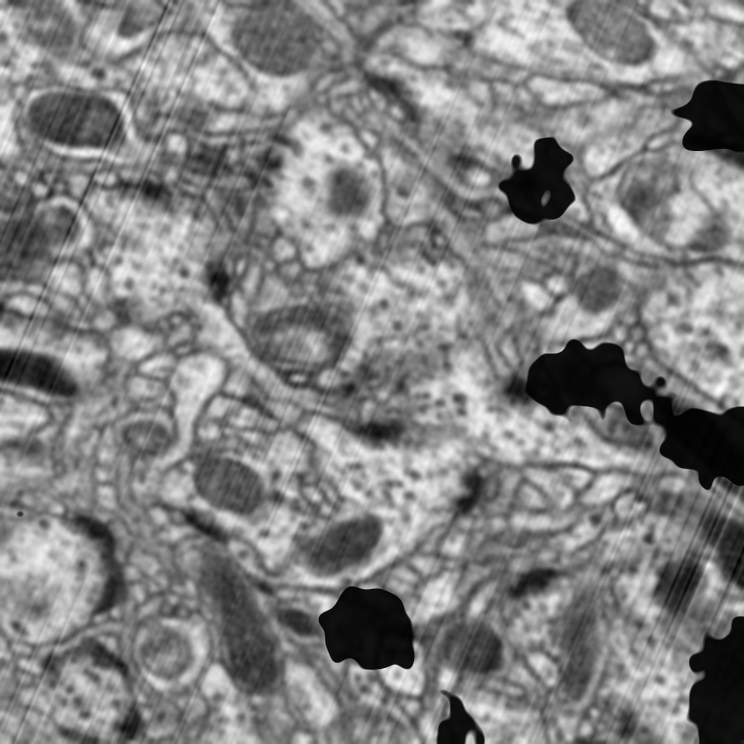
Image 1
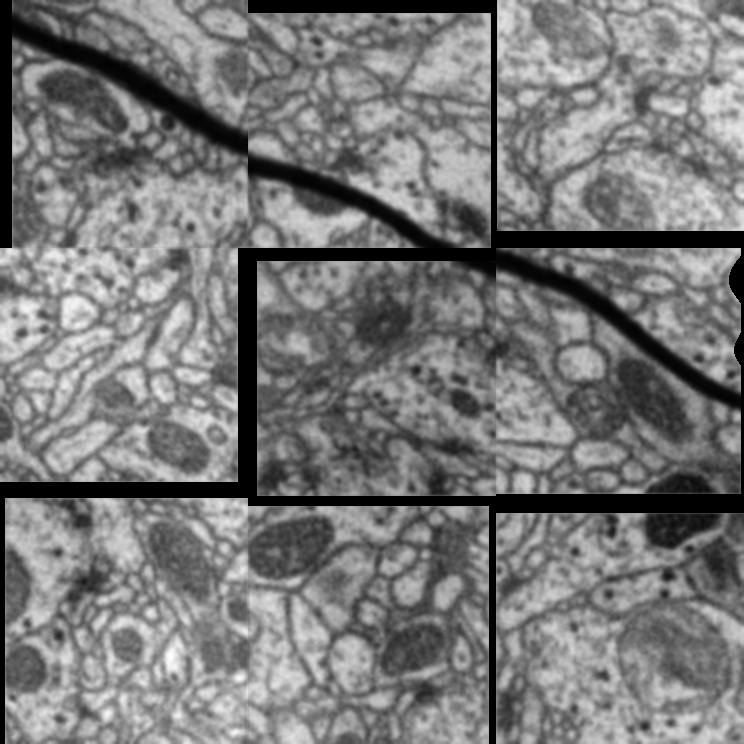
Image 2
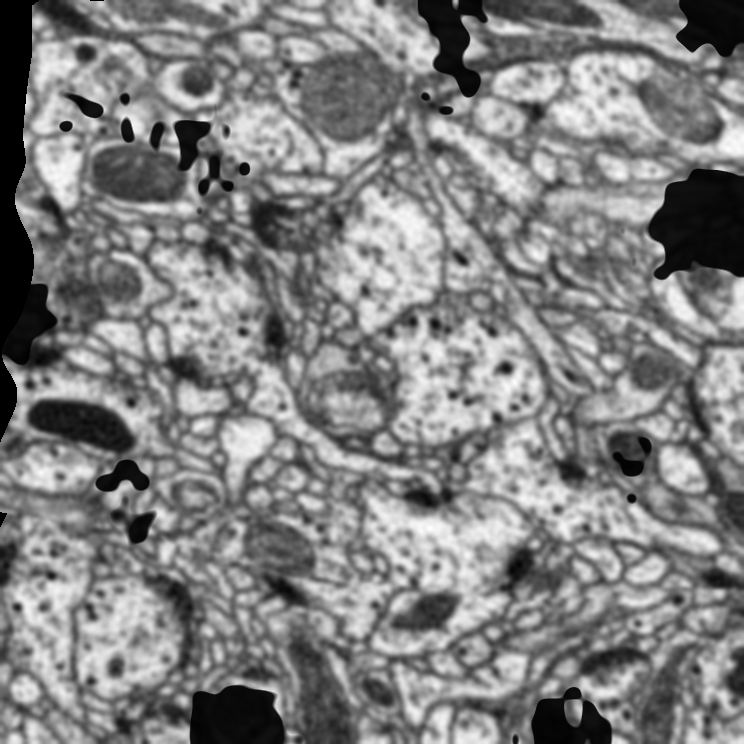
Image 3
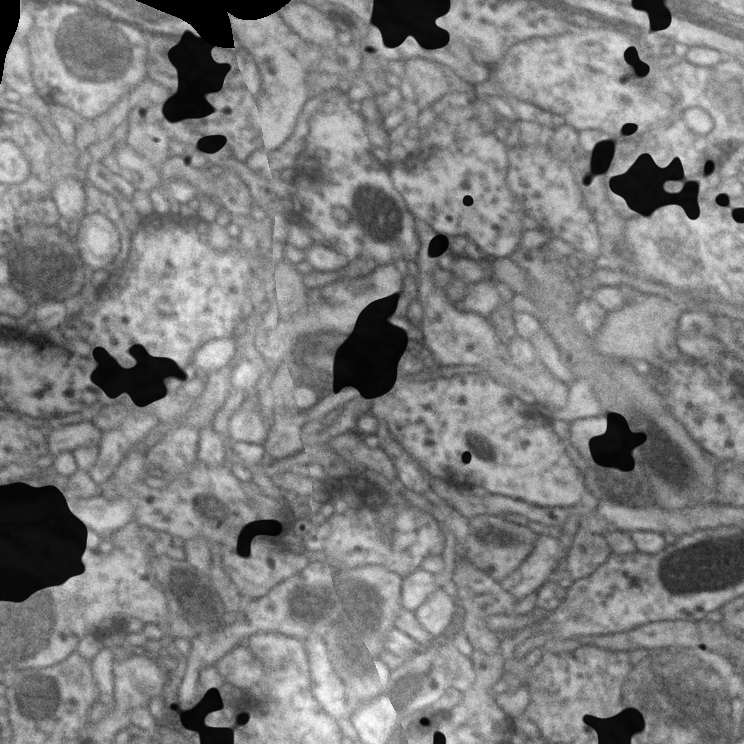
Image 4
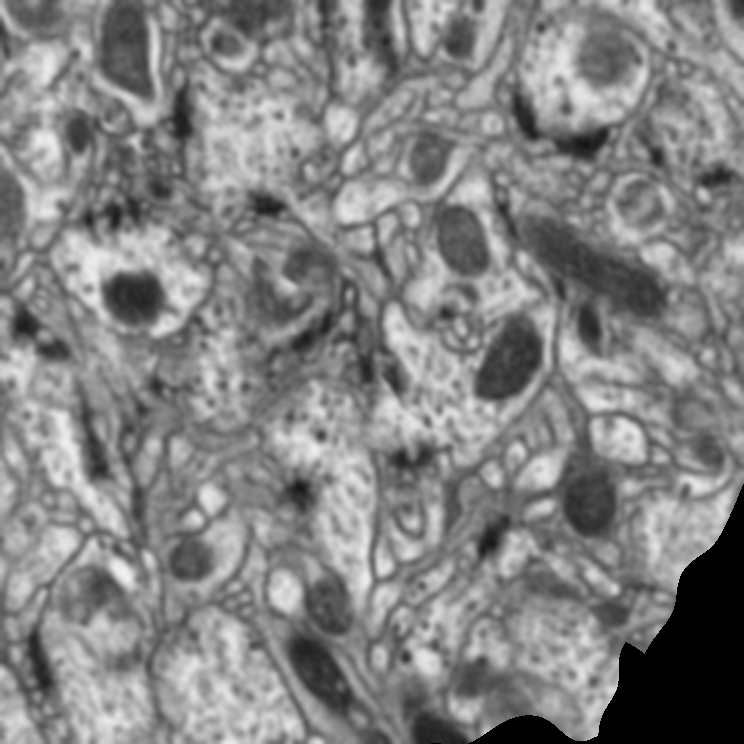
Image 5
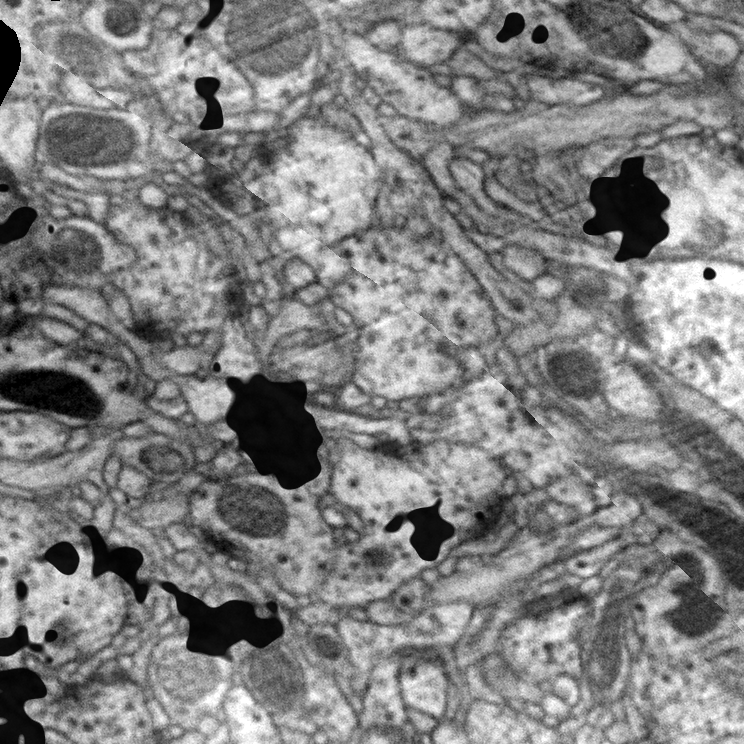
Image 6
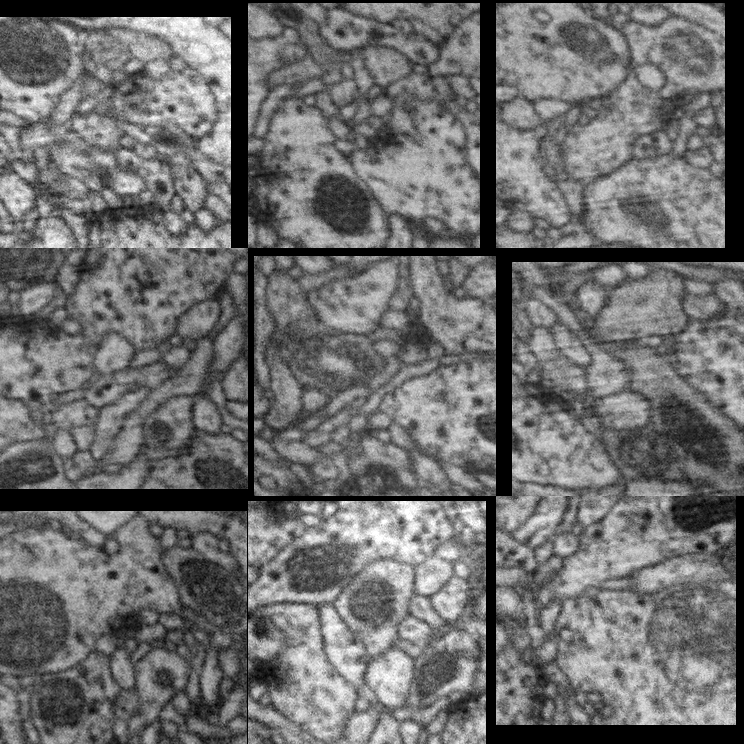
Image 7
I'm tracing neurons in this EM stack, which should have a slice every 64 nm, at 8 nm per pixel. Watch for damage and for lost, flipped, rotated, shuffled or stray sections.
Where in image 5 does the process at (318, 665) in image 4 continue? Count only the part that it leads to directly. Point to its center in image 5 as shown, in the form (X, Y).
(687, 415)

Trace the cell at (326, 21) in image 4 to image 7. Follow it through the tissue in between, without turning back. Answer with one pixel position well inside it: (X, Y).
(256, 22)

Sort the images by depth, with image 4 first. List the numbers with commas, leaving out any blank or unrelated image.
4, 7, 2, 5, 1, 3, 6

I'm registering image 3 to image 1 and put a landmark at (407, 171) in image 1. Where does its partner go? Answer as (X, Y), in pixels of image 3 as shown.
(468, 241)

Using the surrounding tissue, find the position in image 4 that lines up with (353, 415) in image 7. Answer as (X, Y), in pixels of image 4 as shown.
(343, 416)

